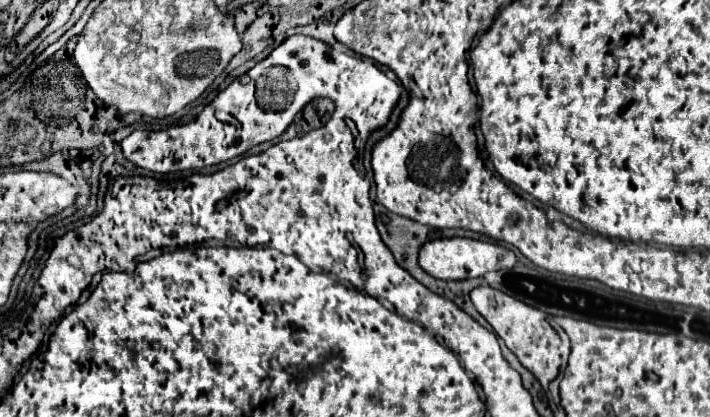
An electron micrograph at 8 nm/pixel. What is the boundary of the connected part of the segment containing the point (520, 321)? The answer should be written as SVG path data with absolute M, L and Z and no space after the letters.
M478 286L470 292L472 304L476 310L486 318L486 322L494 328L494 332L504 340L508 350L516 354L516 358L522 362L526 370L530 370L536 380L546 388L550 382L556 378L560 372L560 336L558 332L550 326L548 314L540 312L538 308L526 306L524 302L494 290L490 286Z

